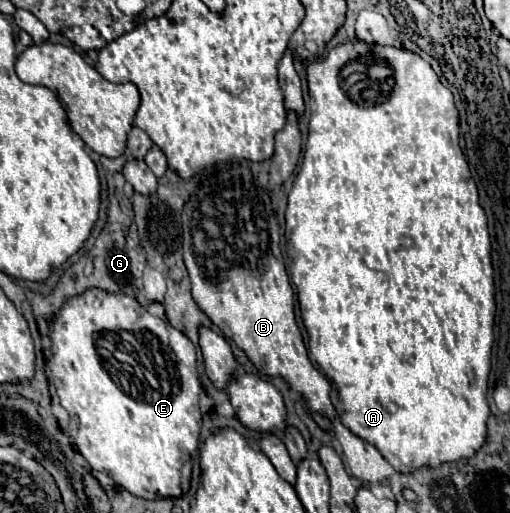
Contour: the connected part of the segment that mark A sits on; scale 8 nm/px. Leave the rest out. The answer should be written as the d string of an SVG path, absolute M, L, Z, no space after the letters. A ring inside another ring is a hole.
M354 40L350 44L342 44L330 50L328 58L316 64L308 64L306 72L312 116L304 162L287 201L285 220L288 241L285 250L288 263L285 264L290 279L298 290L300 314L310 338L310 362L318 370L322 370L330 382L334 382L334 392L340 396L340 402L332 404L340 416L340 422L352 434L376 446L380 454L394 466L396 472L408 474L416 468L436 468L444 462L472 458L476 450L480 450L480 446L486 442L486 422L490 418L486 384L494 344L494 268L490 256L490 234L486 216L478 204L478 190L470 176L462 148L458 144L458 112L454 108L452 92L440 84L432 66L424 62L418 54L404 48L362 44Z

